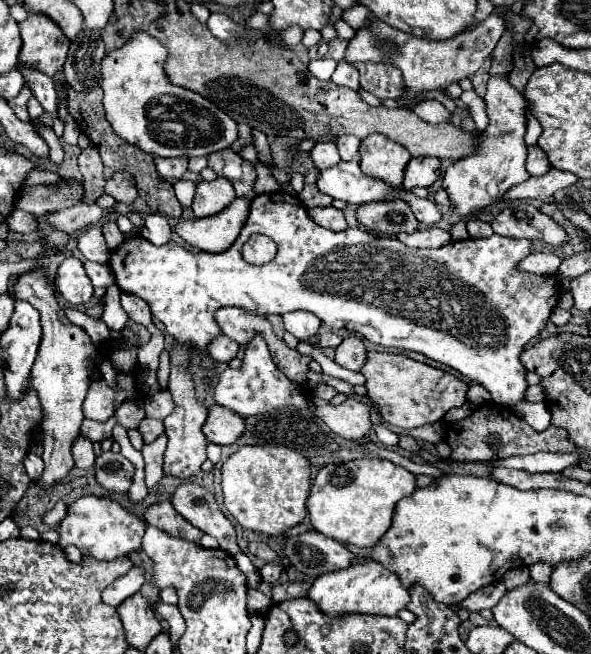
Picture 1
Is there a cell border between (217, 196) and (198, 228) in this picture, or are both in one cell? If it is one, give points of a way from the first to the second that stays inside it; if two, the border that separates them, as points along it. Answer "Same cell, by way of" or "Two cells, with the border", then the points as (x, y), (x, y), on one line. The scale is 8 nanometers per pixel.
Two cells, with the border (196, 218), (207, 218), (217, 216), (217, 213), (224, 212), (224, 210), (226, 208), (229, 208), (232, 204), (234, 204), (234, 202), (238, 198)

